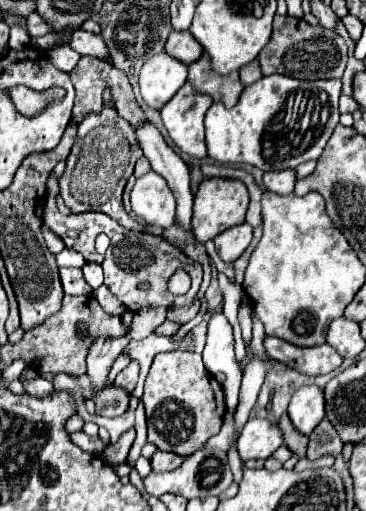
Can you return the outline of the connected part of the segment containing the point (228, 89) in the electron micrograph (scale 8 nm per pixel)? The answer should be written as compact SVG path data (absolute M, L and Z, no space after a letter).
M207 53L201 55L195 63L189 65L189 83L201 91L213 97L213 101L221 101L225 107L233 107L243 91L243 85L239 81L239 73L233 71L229 75L219 75L211 69L211 59Z

